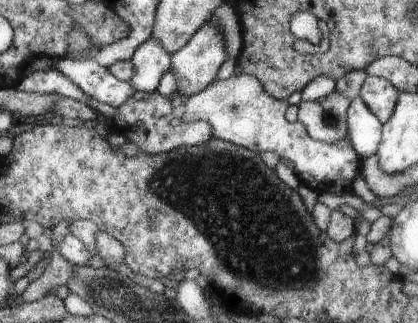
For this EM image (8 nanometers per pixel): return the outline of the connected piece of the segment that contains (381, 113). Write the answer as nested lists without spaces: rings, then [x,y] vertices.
[[[366,76],[358,96],[383,125],[391,116],[399,94],[395,86],[385,78]]]

